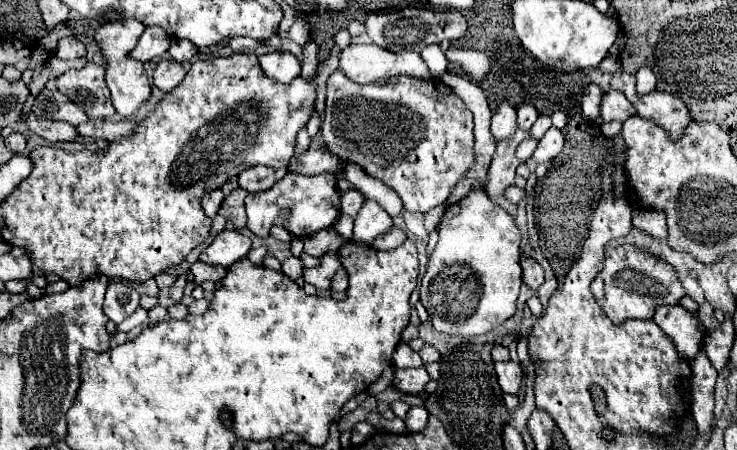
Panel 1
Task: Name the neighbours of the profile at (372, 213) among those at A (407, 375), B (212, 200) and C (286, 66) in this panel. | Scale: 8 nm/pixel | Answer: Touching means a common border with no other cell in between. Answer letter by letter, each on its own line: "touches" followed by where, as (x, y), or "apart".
A: apart
B: apart
C: apart

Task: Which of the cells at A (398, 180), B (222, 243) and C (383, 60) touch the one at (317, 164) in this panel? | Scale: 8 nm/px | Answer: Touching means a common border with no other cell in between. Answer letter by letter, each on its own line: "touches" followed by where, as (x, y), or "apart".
A: touches (334, 155)
B: apart
C: apart

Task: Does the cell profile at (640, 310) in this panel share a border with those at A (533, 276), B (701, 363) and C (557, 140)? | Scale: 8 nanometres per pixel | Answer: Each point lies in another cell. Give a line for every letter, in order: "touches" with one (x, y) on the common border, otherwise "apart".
A: apart
B: apart
C: apart

